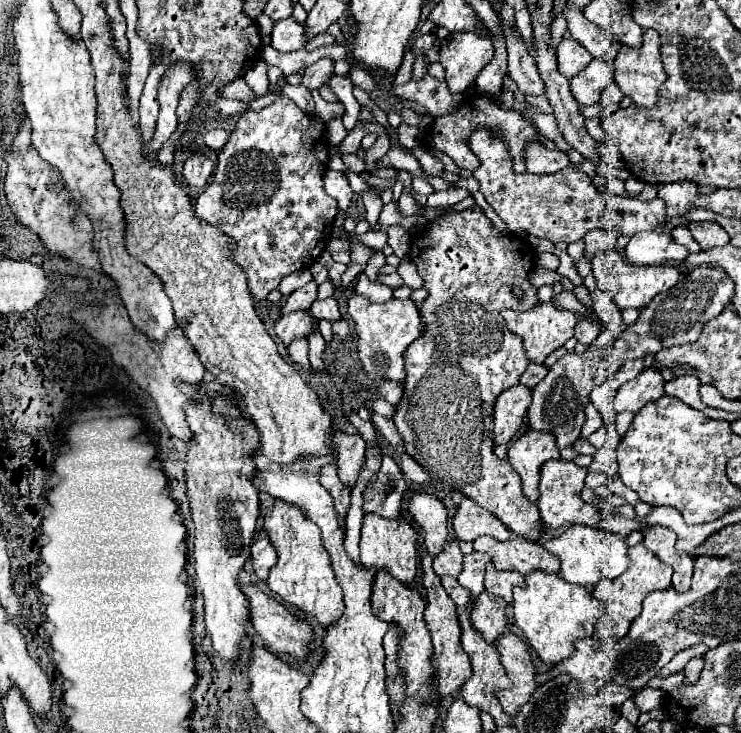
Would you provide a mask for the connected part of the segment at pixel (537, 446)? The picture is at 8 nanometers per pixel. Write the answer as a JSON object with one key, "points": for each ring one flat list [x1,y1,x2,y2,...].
{"points":[[527,429,509,447,509,463,521,477,525,497,533,503,539,497,539,469,549,459,559,459,555,435,549,431]]}

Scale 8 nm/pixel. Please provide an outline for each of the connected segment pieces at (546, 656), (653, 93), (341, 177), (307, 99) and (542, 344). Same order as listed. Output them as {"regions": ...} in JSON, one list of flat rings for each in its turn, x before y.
{"regions":[[[531,571,525,581,527,587,515,587,513,591,515,623,525,633,527,643,545,663,561,663,575,653,577,639,585,639,595,633,595,625,605,613,605,605,583,585,567,583,557,573]],[[647,29,643,35,643,45,639,49,633,47,623,47,613,63,615,75,613,79,617,81,617,85,621,87,621,91,633,99,633,103,643,105,643,107,655,107,659,101,659,89,667,79,667,73,663,69,661,63,661,41,659,41,659,33,655,29]],[[327,169,325,175,323,175,323,187,325,187,325,191,327,191,331,197,337,199,341,211,345,211,345,209,349,207,351,197,353,197,353,189,351,189,351,185,349,185,347,173]],[[285,84,283,96,293,100,297,106,307,114,313,114,315,110,314,100,310,95,310,90,303,85]],[[553,301,547,303,537,303,533,309,529,311,503,311,503,319,507,321,507,327,523,337,523,347,527,351,529,361,533,363,543,363,545,357,555,351,557,347,561,347,567,339,573,337,573,329,577,325,577,319,571,311,567,309,559,309]]]}

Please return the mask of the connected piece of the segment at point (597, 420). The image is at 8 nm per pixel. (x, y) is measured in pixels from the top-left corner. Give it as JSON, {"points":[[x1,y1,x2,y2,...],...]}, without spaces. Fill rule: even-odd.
{"points":[[589,403,589,405,585,407,585,415,587,415,587,419,585,419,583,429,581,429,581,437,583,437,583,439,587,439,595,429,599,429,599,427,603,425,601,413,599,413,599,409,597,409,593,403]]}

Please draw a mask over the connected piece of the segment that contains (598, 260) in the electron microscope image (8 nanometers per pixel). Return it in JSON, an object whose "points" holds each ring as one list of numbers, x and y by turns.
{"points":[[617,249,597,251,591,265,593,265,593,277,597,279,597,287,601,291,607,291,619,309,627,309,627,307,643,309,643,307,647,307,647,303,651,303,651,299,657,293,669,291,679,281,679,271,673,265,637,267,637,265,627,263,625,255]]}

